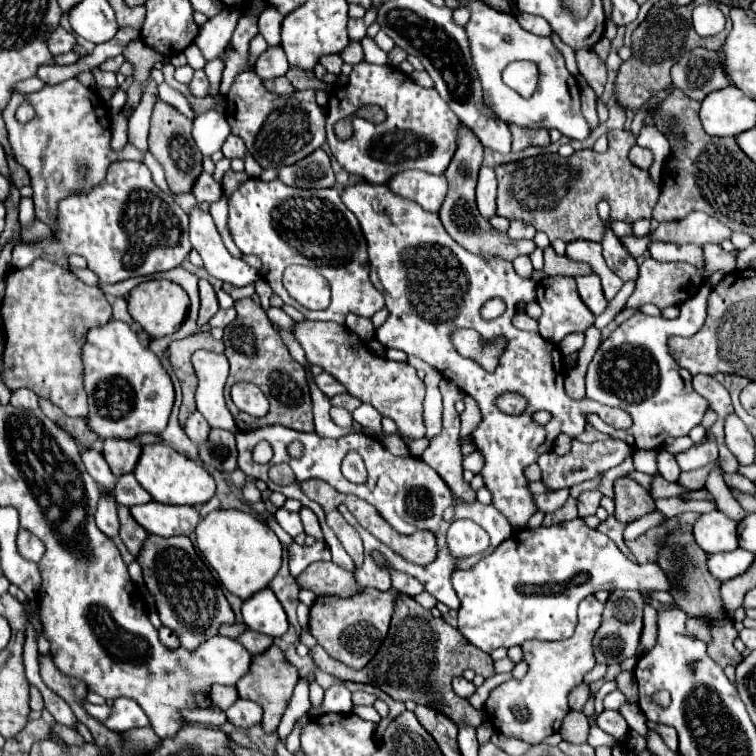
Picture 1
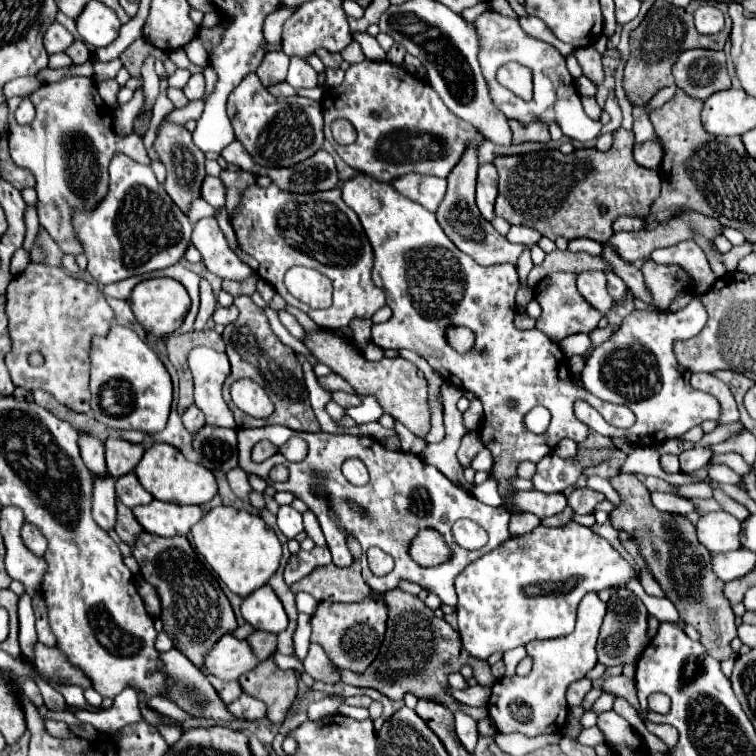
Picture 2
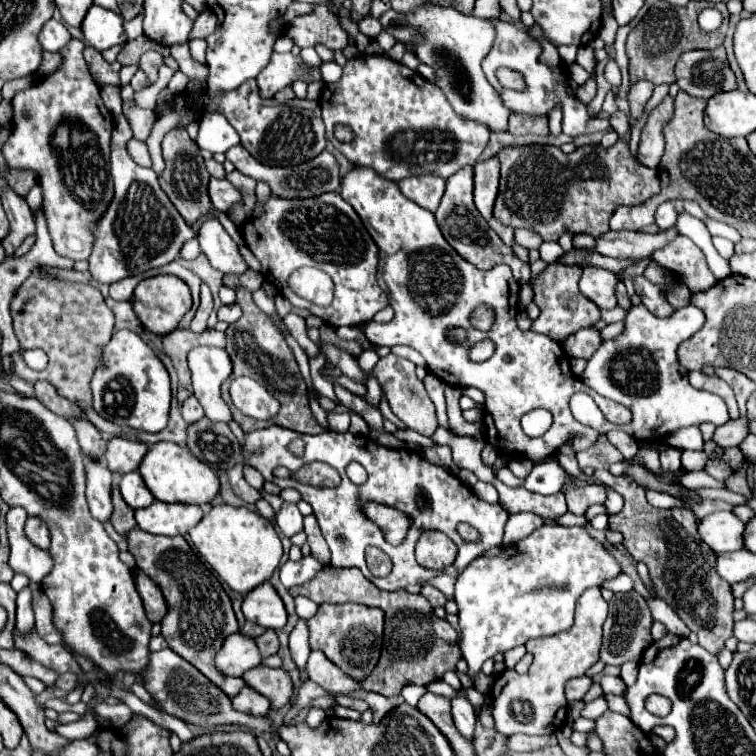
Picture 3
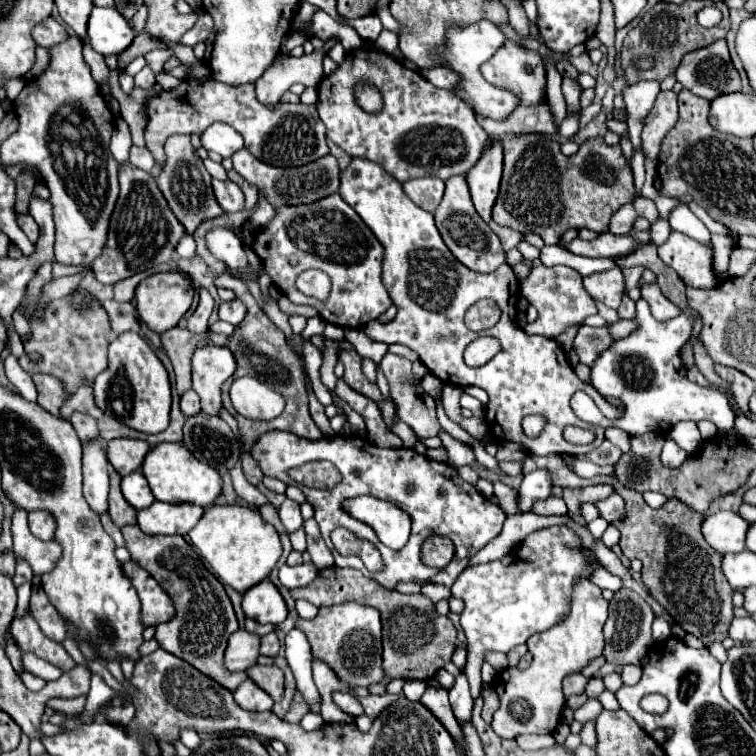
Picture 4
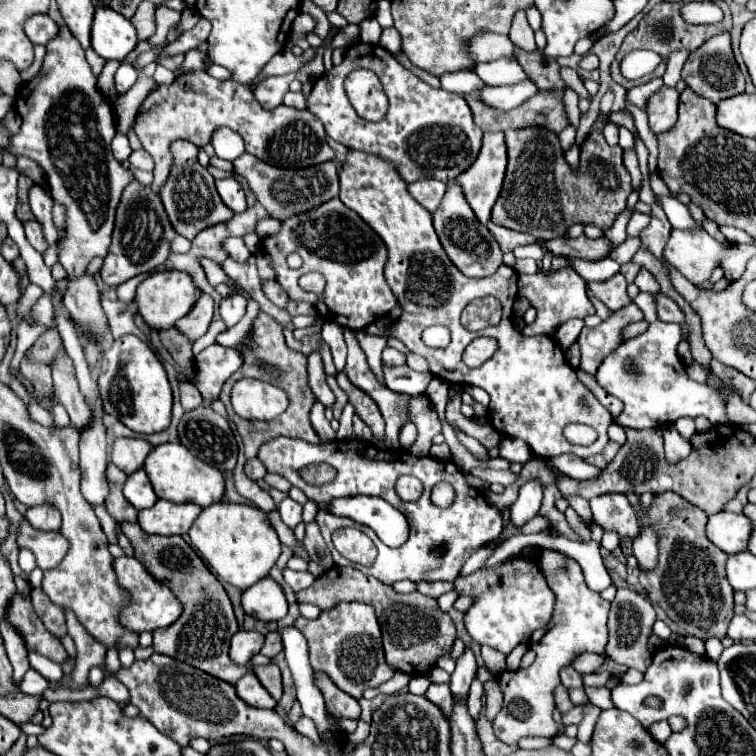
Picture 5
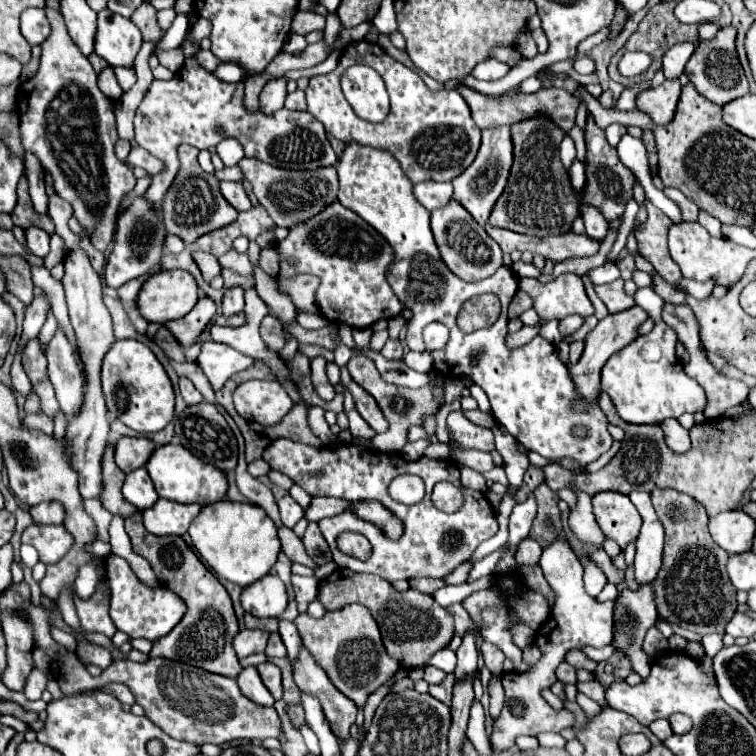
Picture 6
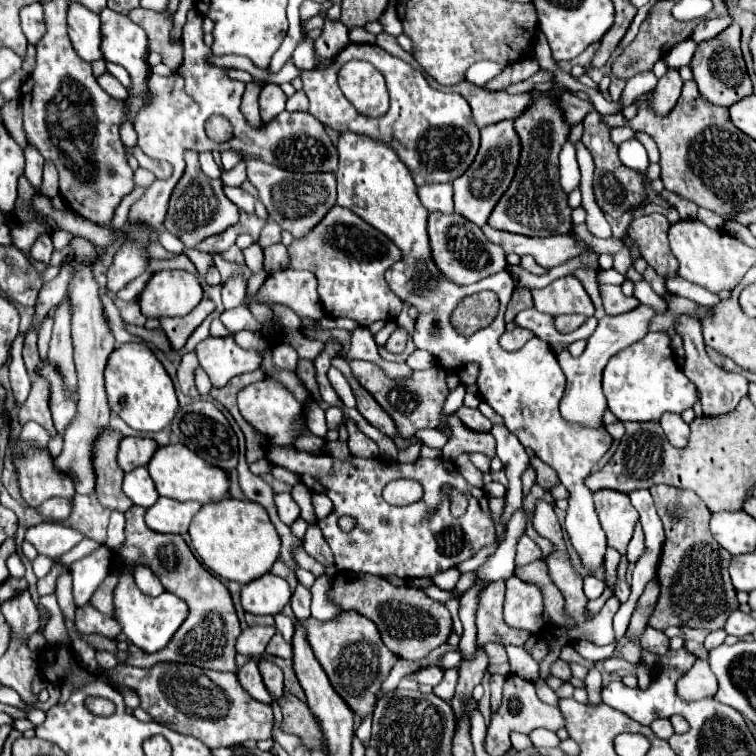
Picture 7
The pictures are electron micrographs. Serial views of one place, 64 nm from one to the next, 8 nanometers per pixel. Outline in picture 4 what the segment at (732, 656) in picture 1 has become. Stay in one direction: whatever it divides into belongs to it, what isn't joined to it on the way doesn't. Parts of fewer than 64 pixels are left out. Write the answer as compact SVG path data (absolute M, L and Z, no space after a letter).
M528 455L523 463L523 475L530 473L537 469L546 468L552 474L552 483L554 486L561 488L583 488L589 485L595 484L610 484L622 498L624 498L626 505L626 516L612 522L612 526L616 526L622 534L620 538L620 548L622 548L622 554L628 556L628 558L638 558L644 562L644 568L642 568L642 580L644 584L648 586L652 598L662 604L668 614L690 634L694 634L700 642L704 642L704 646L710 646L714 642L722 642L724 638L728 638L728 628L730 628L730 622L734 618L732 610L732 586L728 584L728 580L724 580L724 574L720 572L720 554L706 544L702 532L700 532L700 526L702 526L702 520L704 516L692 508L688 508L686 504L682 502L676 502L676 500L668 500L662 508L650 508L644 501L643 495L630 488L624 488L624 484L616 478L616 476L604 476L604 474L598 474L591 479L584 479L577 476L571 470L568 469L560 455L548 455L543 457L537 457L534 455Z

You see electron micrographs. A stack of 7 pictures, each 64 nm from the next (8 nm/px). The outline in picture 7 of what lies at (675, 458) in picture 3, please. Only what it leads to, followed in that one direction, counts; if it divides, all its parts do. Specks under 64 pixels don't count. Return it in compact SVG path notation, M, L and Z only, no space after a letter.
M664 414L660 418L660 426L664 428L664 434L666 434L666 438L668 438L668 442L672 446L676 446L676 448L686 448L688 446L688 432L690 432L690 428L680 416Z

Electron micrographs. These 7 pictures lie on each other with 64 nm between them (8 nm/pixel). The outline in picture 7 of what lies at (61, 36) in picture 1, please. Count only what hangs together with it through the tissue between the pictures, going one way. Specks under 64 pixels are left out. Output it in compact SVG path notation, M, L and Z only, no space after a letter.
M42 4L24 6L20 10L20 22L22 22L22 32L28 40L28 44L38 44L38 40L42 40L42 36L46 34Z

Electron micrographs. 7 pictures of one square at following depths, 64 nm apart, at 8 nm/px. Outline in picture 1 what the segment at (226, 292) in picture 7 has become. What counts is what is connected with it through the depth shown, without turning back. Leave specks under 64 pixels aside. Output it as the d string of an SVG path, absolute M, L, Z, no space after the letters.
M230 308L230 310L218 310L218 312L212 316L212 320L208 322L208 326L210 326L210 328L224 328L224 326L228 326L234 318L236 318L236 310L234 310L234 308Z

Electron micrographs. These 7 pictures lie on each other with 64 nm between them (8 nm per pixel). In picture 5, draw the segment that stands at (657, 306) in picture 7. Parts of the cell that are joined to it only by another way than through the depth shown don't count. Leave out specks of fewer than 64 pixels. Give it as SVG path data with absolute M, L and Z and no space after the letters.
M640 292L634 298L634 304L644 312L648 330L636 338L624 340L614 352L610 352L598 372L598 384L612 396L624 402L624 412L620 414L620 426L632 430L644 428L664 428L678 418L704 416L714 426L730 424L726 416L726 400L708 384L696 384L688 378L686 366L678 356L678 344L684 340L682 326L672 322L660 322L656 318L656 304L648 292Z

